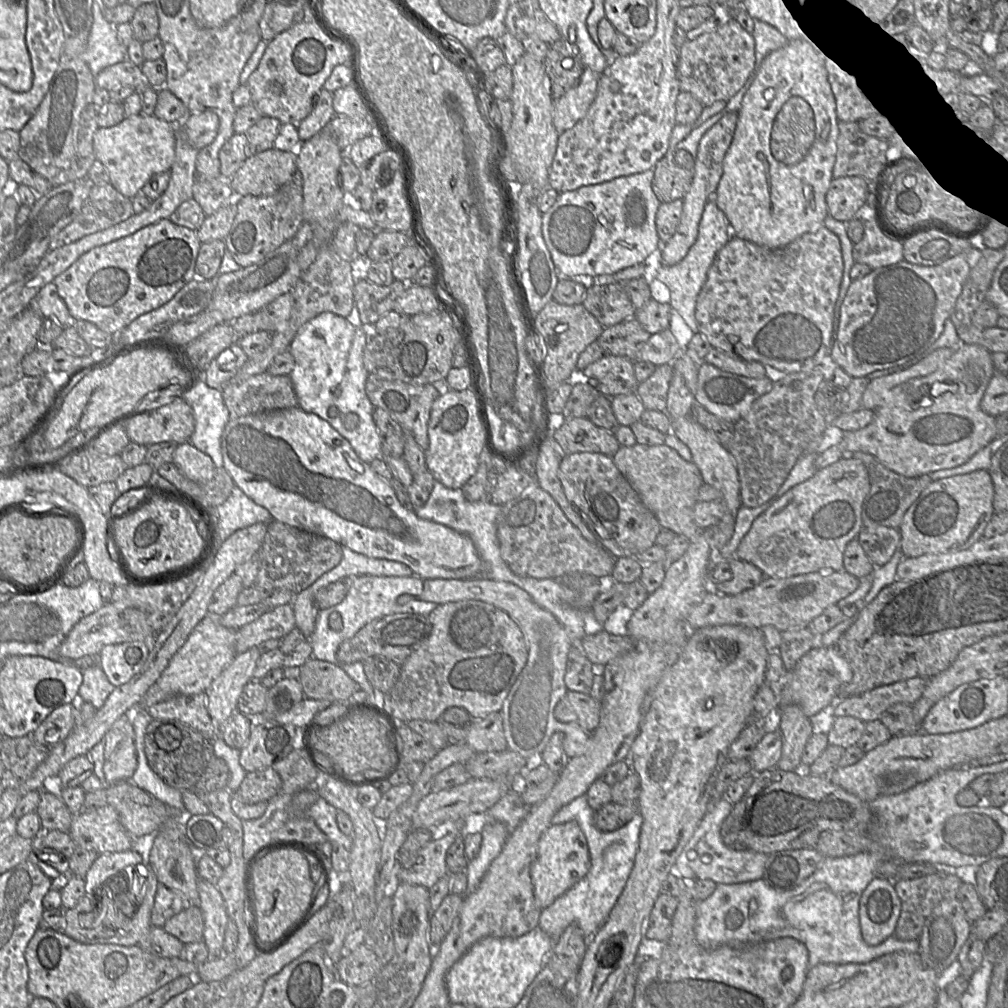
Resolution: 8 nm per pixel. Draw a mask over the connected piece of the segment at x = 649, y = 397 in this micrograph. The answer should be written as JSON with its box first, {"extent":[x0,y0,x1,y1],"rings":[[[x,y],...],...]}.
{"extent":[635,363,672,411],"rings":[[[666,363],[656,367],[647,380],[638,384],[635,393],[642,401],[645,409],[666,411],[672,375],[672,363]]]}

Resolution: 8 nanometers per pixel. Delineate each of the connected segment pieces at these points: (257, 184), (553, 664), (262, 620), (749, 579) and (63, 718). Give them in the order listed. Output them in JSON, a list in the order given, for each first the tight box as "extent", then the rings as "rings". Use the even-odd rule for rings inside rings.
[{"extent":[228,148,296,197],"rings":[[[271,148],[249,156],[228,183],[235,197],[267,196],[290,182],[296,172],[296,151]]]},{"extent":[421,577,590,761],"rings":[[[480,577],[425,579],[421,600],[435,602],[438,605],[461,600],[486,602],[506,612],[521,628],[528,647],[527,662],[511,687],[500,711],[509,750],[528,760],[536,761],[550,737],[555,732],[562,732],[563,748],[569,758],[575,758],[587,752],[590,733],[583,730],[577,723],[562,723],[554,717],[555,706],[568,691],[564,677],[568,652],[573,643],[563,625],[550,611],[536,604],[525,590],[513,583]]]},{"extent":[236,605,295,654],"rings":[[[292,605],[275,607],[255,621],[236,630],[236,652],[237,654],[243,653],[269,639],[282,639],[295,627]]]},{"extent":[715,558,765,595],"rings":[[[729,558],[732,577],[725,582],[716,584],[715,591],[722,594],[734,595],[759,584],[765,577],[764,573],[755,565],[738,558]]]},{"extent":[31,704,74,748],"rings":[[[64,704],[53,710],[31,734],[34,741],[52,748],[63,741],[74,728],[74,704]]]}]

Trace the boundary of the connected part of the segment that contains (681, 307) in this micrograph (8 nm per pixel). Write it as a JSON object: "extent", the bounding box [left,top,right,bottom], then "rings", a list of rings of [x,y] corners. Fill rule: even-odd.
{"extent":[657,195,732,333],"rings":[[[714,195],[714,198],[710,198],[705,205],[699,224],[697,240],[685,258],[672,266],[662,265],[657,272],[657,279],[662,281],[670,290],[670,305],[673,311],[681,315],[694,333],[698,332],[698,324],[695,317],[698,294],[706,282],[707,272],[717,253],[732,236],[731,225],[725,214],[718,208]]]}

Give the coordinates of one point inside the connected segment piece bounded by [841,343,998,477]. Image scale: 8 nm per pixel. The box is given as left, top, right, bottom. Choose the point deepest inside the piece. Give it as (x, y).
(913, 438)

